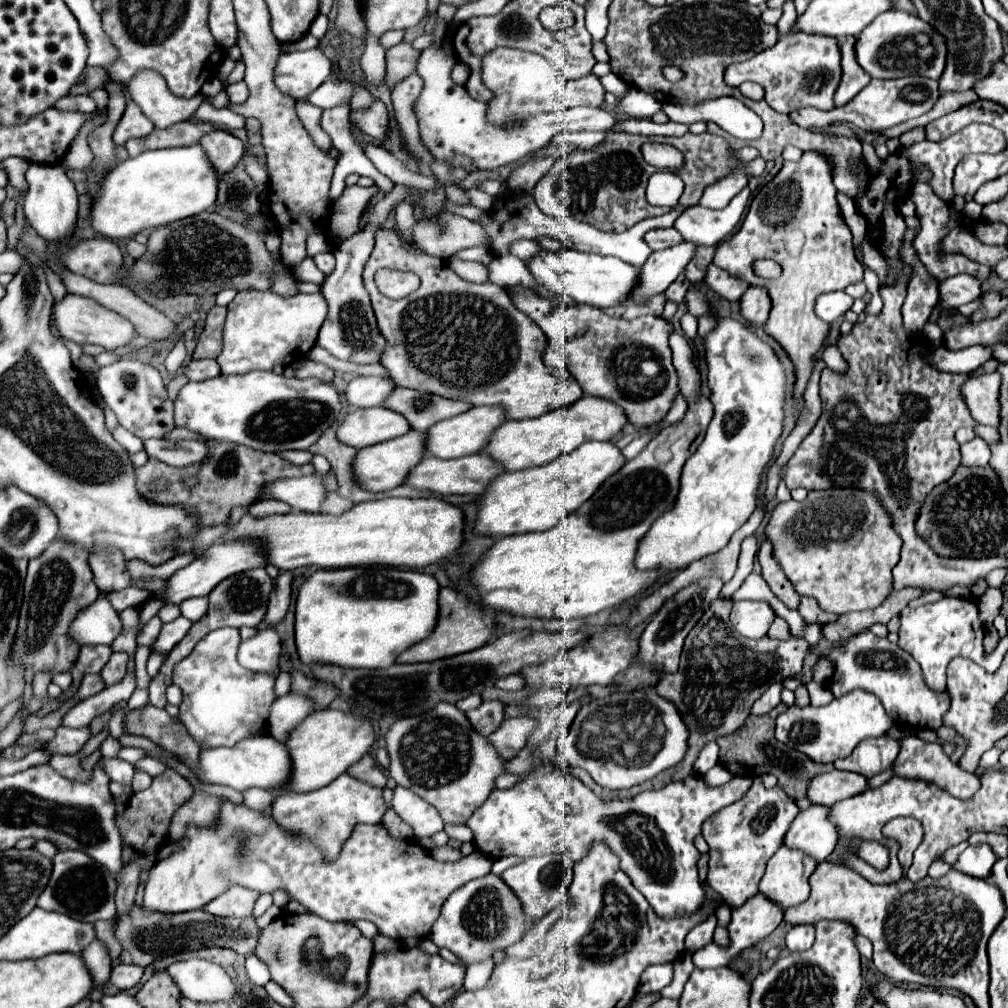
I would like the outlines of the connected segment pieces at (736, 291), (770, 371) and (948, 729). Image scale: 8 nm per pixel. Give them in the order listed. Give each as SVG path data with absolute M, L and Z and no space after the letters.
M714 264L708 266L708 272L706 272L706 278L704 282L722 298L726 298L728 302L740 302L742 294L746 292L748 284L738 280L738 278L732 278L728 272L724 272L722 268L716 268Z
M718 318L716 330L704 338L706 362L708 362L708 386L712 390L714 418L708 426L704 442L686 460L680 494L674 508L662 514L638 546L636 566L642 570L662 568L664 574L684 570L694 560L722 550L730 536L750 518L756 508L756 490L764 468L774 456L774 446L784 428L784 402L786 402L786 376L776 352L762 342L754 332L744 328L738 320Z
M942 726L942 728L938 730L938 736L942 736L944 740L954 740L954 744L958 744L958 752L954 752L954 756L952 756L952 760L958 762L960 756L964 754L964 750L966 750L966 740L964 740L952 726Z

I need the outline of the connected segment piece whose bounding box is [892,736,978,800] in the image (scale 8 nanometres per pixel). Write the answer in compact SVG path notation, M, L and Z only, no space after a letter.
M904 736L900 740L900 752L896 760L892 762L894 774L908 776L908 778L920 778L930 780L934 784L942 784L948 793L956 798L966 800L971 798L978 791L978 776L962 770L958 764L954 764L948 756L942 756L942 748L934 748L932 744L922 744L916 736Z

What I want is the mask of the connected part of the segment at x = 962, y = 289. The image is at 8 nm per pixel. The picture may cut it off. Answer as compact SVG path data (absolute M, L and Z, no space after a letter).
M970 274L950 276L944 282L940 282L938 290L940 290L940 302L938 302L938 306L934 308L934 312L932 312L930 320L928 320L932 324L936 324L942 310L958 308L962 304L968 304L976 296L980 296L980 292L982 292L978 280L974 280L974 276L970 276Z

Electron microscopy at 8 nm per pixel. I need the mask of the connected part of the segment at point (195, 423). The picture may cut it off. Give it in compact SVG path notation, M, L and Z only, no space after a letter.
M270 370L248 372L240 376L220 374L204 382L188 382L176 402L174 402L174 422L176 426L192 428L206 436L208 440L228 440L262 452L282 452L282 450L308 450L332 424L338 422L342 412L340 394L332 382L320 382L318 378L286 378Z

